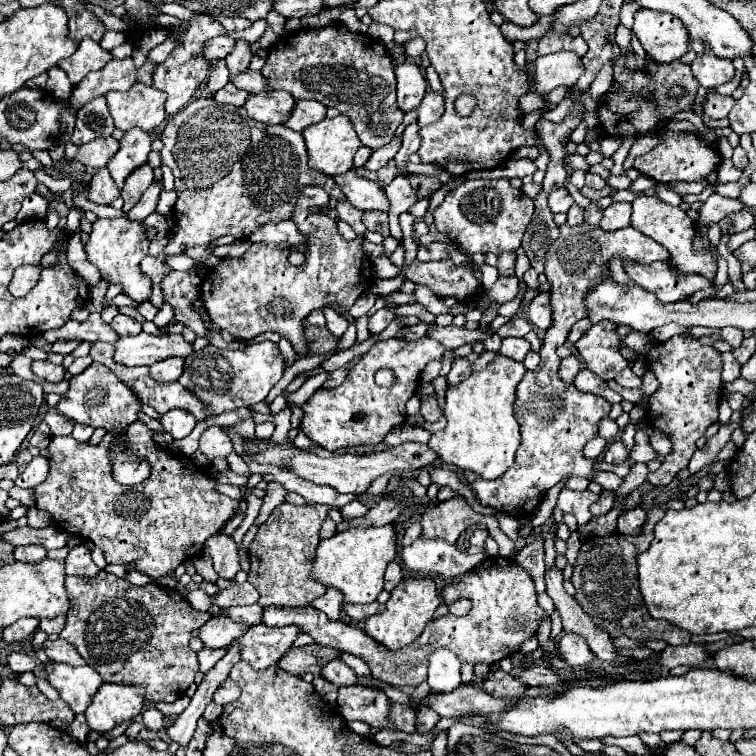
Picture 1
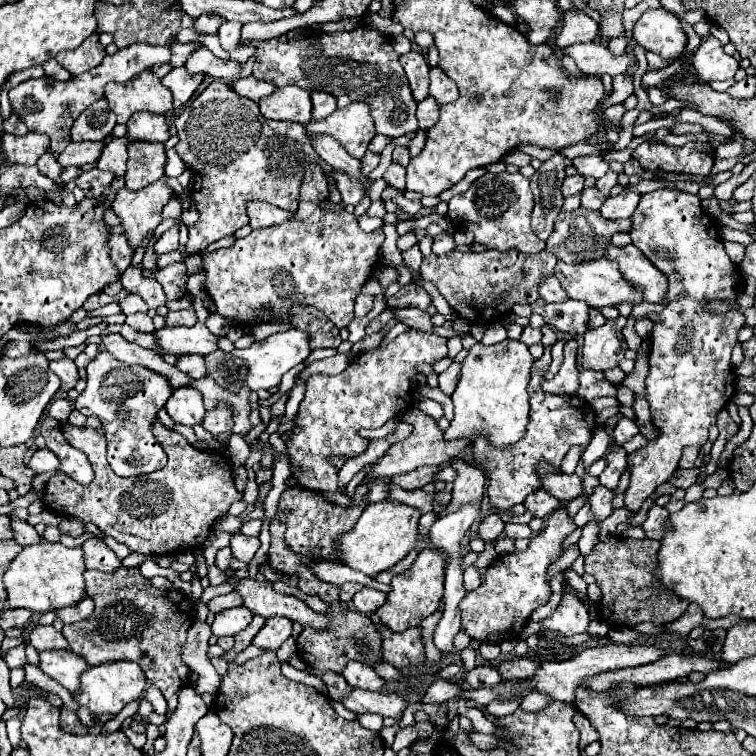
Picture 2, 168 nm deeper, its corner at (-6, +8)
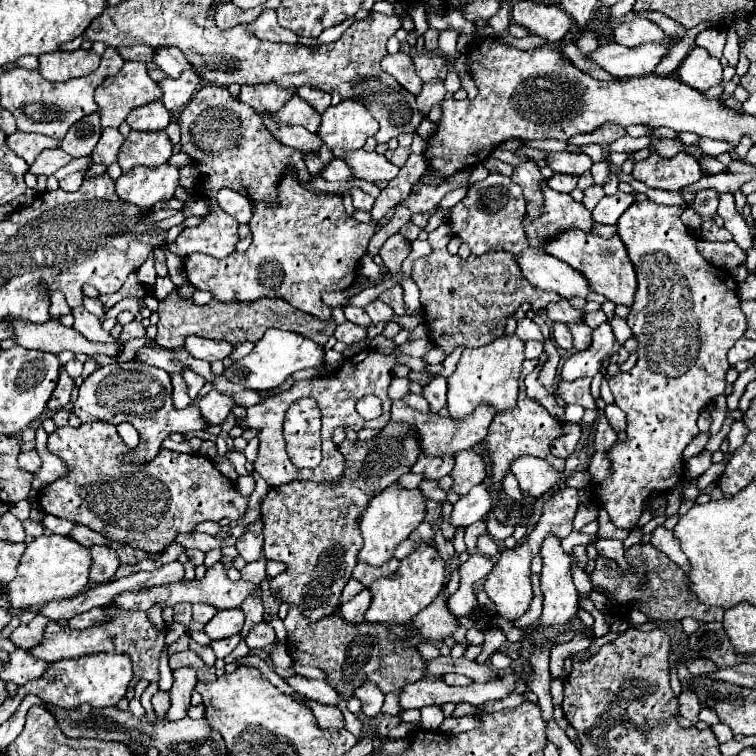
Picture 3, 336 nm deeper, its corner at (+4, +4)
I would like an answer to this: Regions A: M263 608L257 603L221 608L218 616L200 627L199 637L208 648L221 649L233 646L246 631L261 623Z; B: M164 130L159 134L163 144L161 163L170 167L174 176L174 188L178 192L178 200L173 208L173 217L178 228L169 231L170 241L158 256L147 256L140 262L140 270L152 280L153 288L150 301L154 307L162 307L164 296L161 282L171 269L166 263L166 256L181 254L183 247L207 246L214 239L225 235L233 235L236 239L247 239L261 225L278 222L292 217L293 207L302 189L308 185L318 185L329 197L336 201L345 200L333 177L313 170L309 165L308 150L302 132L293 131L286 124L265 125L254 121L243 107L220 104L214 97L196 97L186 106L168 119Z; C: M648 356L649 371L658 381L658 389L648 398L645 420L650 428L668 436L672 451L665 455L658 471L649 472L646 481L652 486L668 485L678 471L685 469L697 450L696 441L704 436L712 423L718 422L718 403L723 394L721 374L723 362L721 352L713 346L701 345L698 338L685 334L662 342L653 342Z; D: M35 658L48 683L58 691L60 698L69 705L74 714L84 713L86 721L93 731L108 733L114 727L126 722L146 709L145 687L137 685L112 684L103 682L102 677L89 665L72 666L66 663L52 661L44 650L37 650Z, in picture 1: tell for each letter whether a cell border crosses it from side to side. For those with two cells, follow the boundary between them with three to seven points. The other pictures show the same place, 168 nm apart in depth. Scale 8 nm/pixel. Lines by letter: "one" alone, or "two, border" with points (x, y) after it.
A: two, border (220, 613), (235, 620), (250, 626)
B: one
C: one
D: two, border (103, 682), (97, 688), (97, 691), (91, 695), (91, 701), (85, 708), (84, 713)

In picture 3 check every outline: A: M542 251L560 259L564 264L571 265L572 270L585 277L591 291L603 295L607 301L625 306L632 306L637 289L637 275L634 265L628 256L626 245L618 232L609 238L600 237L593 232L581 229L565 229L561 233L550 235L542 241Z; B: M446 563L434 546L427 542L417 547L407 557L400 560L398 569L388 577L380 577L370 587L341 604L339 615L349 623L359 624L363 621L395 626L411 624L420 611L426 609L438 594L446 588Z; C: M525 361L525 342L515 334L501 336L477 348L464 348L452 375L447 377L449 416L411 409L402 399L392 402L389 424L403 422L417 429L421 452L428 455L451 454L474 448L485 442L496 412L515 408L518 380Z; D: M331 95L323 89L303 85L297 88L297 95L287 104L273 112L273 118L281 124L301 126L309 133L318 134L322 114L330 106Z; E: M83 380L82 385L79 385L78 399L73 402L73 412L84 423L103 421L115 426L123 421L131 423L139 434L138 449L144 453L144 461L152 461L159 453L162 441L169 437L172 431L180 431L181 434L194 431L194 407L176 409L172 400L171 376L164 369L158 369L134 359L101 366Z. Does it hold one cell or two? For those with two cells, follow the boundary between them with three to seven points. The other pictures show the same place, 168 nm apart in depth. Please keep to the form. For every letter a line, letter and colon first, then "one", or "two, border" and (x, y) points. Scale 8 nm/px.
A: one
B: two, border (368, 588), (371, 594), (371, 601), (364, 613), (365, 620)
C: two, border (497, 411), (491, 404), (482, 402), (461, 418), (448, 416)
D: two, border (297, 93), (308, 102), (320, 113)
E: one

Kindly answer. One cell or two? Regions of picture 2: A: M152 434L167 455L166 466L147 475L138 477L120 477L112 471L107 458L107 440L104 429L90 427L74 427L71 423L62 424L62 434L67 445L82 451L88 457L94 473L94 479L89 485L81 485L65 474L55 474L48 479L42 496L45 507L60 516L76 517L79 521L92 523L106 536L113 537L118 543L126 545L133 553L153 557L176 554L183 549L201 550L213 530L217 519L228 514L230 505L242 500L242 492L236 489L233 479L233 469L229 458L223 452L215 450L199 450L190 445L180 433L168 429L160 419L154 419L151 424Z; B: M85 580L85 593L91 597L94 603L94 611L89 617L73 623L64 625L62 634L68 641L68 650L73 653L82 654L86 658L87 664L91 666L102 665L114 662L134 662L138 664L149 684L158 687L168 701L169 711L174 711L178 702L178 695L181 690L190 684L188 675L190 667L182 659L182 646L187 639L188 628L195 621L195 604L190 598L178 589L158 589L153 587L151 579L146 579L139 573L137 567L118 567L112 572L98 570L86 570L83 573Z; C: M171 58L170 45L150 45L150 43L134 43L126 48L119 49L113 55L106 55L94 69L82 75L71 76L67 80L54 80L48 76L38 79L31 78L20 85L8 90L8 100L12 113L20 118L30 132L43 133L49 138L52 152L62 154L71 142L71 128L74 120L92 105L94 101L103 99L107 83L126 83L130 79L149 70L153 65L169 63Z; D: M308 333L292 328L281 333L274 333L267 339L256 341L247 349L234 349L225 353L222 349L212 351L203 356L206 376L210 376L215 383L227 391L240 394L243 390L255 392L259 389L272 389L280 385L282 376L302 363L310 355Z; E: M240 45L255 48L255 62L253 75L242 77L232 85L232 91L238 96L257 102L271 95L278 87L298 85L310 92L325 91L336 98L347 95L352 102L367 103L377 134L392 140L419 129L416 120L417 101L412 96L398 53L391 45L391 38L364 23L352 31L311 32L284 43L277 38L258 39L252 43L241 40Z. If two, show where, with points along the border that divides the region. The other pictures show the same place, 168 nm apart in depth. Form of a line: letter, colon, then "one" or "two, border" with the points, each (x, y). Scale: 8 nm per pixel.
A: one
B: one
C: one
D: one
E: two, border (252, 75), (258, 79), (266, 80), (277, 87)

